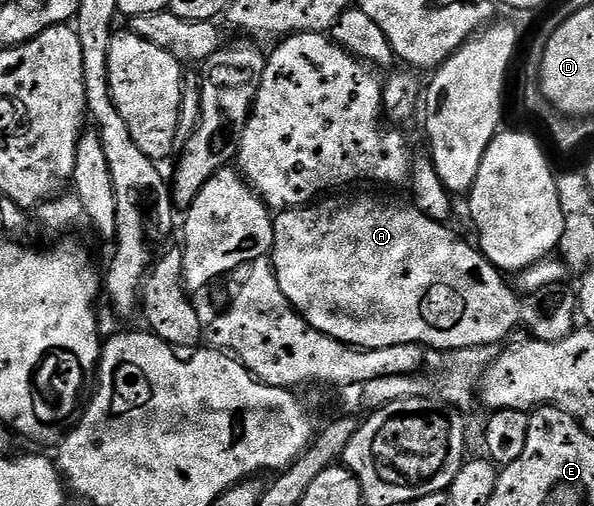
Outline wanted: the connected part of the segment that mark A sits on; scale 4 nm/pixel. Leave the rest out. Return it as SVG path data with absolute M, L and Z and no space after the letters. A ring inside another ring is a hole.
M351 196L348 200L327 200L331 198L323 198L318 202L312 202L301 208L288 208L286 210L280 211L278 215L274 217L275 221L275 237L273 238L273 246L269 253L272 260L272 266L275 268L277 280L280 282L281 290L284 291L285 298L289 300L292 306L318 331L325 333L325 335L332 336L335 339L339 339L341 343L350 344L355 348L379 348L379 347L389 347L389 346L399 346L402 343L417 343L422 344L427 350L438 350L441 352L451 352L454 348L476 348L477 346L485 346L490 344L492 346L498 345L498 340L506 341L507 335L510 332L515 332L519 327L528 328L530 335L536 340L560 340L568 336L570 332L574 332L577 327L577 305L576 305L576 293L570 288L567 289L568 285L566 283L554 284L548 288L542 288L541 291L534 294L523 294L520 295L514 287L511 288L506 284L504 273L500 272L499 269L495 268L483 257L482 252L479 251L478 247L474 243L466 244L461 237L455 232L450 232L447 229L448 225L446 223L434 220L426 216L421 210L417 210L410 203L407 204L390 204L387 200L378 200L375 196Z

